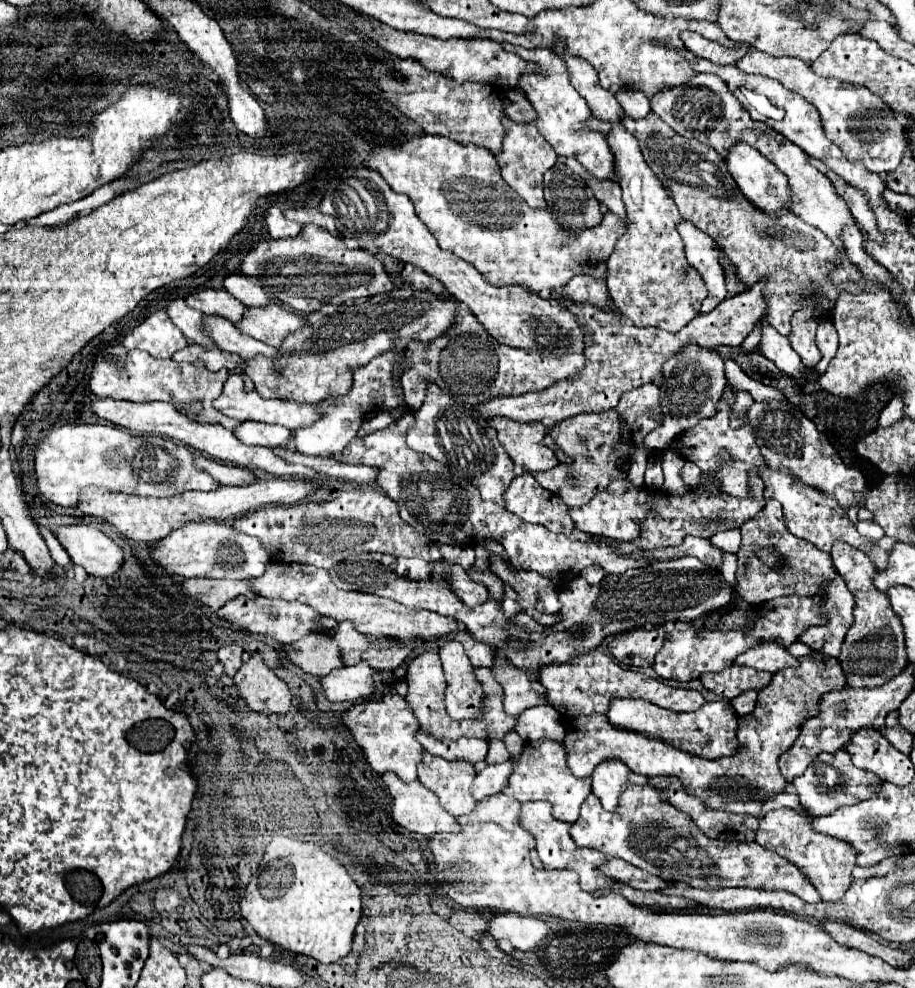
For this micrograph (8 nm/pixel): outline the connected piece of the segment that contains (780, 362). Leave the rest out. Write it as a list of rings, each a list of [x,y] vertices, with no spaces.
[[[763,325],[761,347],[763,347],[763,355],[767,359],[771,359],[777,365],[779,371],[783,371],[789,377],[793,377],[799,385],[803,385],[807,381],[805,367],[803,367],[799,355],[789,345],[789,339],[787,337],[783,337],[781,333],[777,333],[773,327]]]

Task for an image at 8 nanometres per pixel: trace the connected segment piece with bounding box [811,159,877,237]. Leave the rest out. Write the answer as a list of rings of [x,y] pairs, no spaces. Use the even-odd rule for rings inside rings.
[[[811,159],[811,165],[815,165],[821,173],[825,173],[825,175],[831,179],[831,183],[835,185],[839,197],[847,203],[847,207],[851,209],[855,221],[859,221],[859,223],[863,225],[863,229],[869,233],[869,237],[877,237],[877,225],[875,225],[875,221],[873,221],[873,213],[871,213],[871,209],[869,209],[869,205],[867,205],[867,201],[865,201],[865,195],[859,193],[857,189],[853,189],[851,185],[847,185],[837,173],[833,173],[833,171],[831,171],[829,167],[825,167],[821,161]]]

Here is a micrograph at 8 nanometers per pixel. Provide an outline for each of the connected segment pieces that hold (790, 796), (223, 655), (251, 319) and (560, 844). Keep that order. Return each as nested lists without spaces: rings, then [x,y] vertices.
[[[779,793],[775,799],[769,799],[769,801],[765,801],[763,803],[763,813],[767,813],[767,811],[773,811],[773,809],[781,809],[781,807],[791,807],[791,809],[797,809],[797,811],[801,811],[803,815],[809,815],[809,813],[805,813],[799,805],[797,805],[797,795],[795,793]]]
[[[227,645],[217,651],[217,657],[223,663],[225,673],[229,677],[233,677],[237,673],[237,669],[241,667],[241,655],[243,655],[243,649],[239,645]]]
[[[269,305],[269,309],[249,309],[249,317],[237,325],[245,335],[265,341],[267,345],[281,347],[289,333],[301,331],[309,321],[283,305]]]
[[[533,801],[529,805],[521,805],[521,825],[525,829],[529,829],[533,833],[533,837],[537,839],[537,853],[539,853],[539,859],[543,861],[543,867],[545,869],[573,869],[579,873],[579,883],[585,891],[589,893],[595,893],[599,889],[609,889],[613,885],[619,885],[619,881],[613,881],[609,877],[605,877],[599,869],[601,865],[605,863],[605,855],[603,853],[597,853],[597,851],[591,851],[591,849],[581,849],[575,845],[575,841],[571,839],[569,835],[569,829],[571,829],[571,823],[565,823],[565,821],[557,821],[553,815],[551,815],[551,809],[549,809],[549,803],[545,801]]]

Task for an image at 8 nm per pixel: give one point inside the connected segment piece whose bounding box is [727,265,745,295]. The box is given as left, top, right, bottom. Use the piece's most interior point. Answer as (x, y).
(734, 286)

